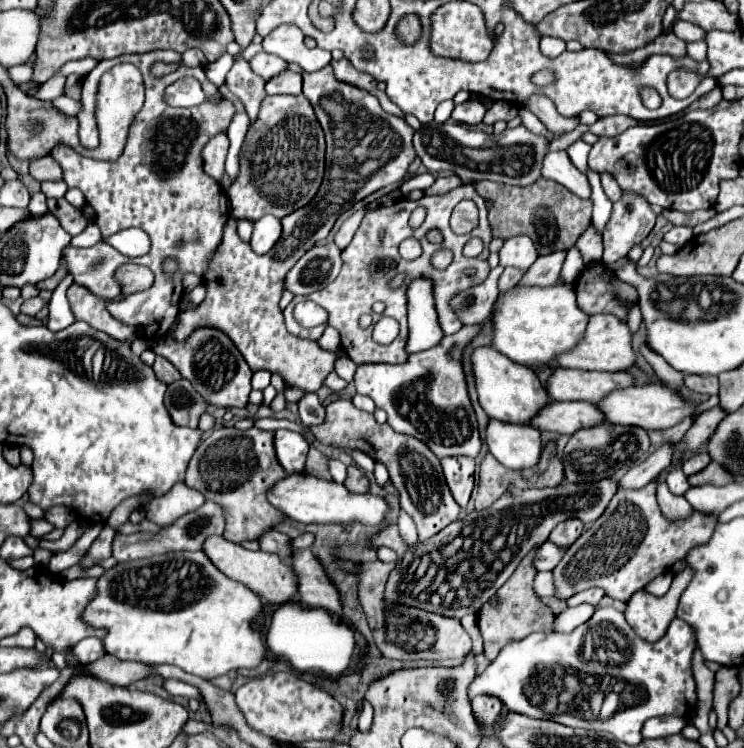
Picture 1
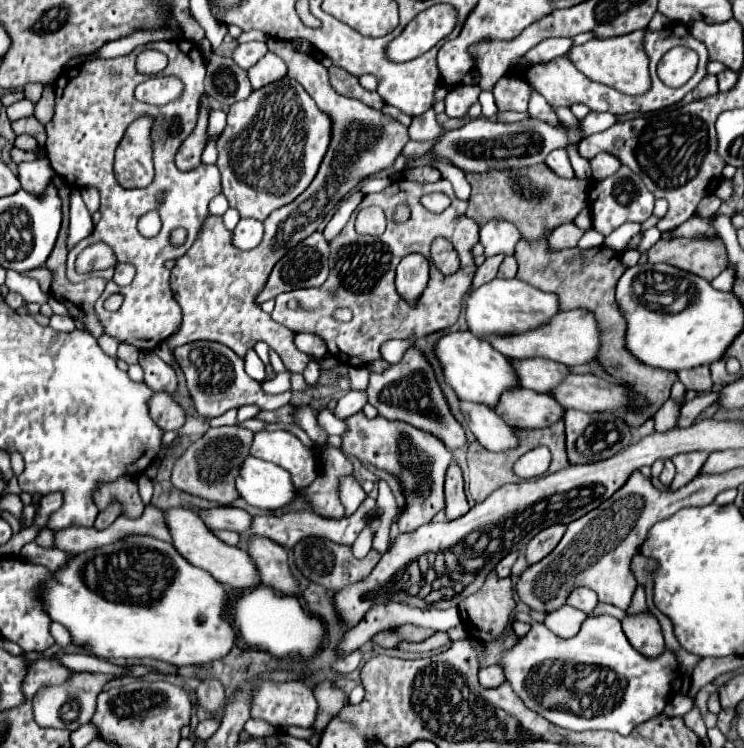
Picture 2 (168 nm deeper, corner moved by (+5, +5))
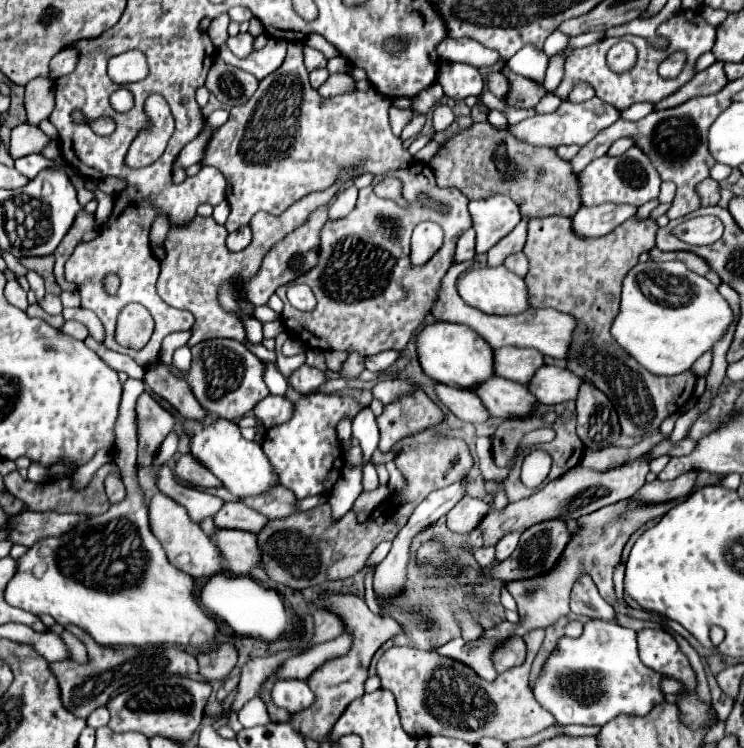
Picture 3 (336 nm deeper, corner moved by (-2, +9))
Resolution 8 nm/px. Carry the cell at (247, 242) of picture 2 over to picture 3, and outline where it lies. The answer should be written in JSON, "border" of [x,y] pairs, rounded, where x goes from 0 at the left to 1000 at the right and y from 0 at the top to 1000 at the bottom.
{"border":[[[325,302],[325,305],[320,305],[317,310],[306,313],[304,329],[306,329],[306,334],[312,334],[312,337],[323,337],[323,334],[328,334],[331,329],[336,329],[336,324],[339,324],[339,307],[336,307],[336,302]]]}

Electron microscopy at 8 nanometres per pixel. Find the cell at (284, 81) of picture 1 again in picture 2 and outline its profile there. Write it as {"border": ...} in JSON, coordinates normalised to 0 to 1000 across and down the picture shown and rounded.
{"border":[[[359,70],[356,78],[351,78],[351,83],[345,83],[343,88],[337,88],[332,94],[332,102],[337,107],[340,120],[348,120],[351,115],[364,112],[364,110],[378,107],[380,102],[386,102],[383,83],[375,75],[370,75],[367,70]]]}

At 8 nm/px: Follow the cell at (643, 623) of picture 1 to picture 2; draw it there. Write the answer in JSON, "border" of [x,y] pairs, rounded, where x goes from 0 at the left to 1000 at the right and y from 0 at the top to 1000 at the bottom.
{"border":[[[875,818],[843,824],[837,829],[837,845],[840,845],[845,861],[851,861],[851,866],[870,880],[872,877],[883,880],[894,869],[888,837]]]}

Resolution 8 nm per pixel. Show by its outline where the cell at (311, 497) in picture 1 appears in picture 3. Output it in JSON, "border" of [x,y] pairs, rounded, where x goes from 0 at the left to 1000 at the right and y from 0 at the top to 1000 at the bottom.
{"border":[[[296,559],[288,570],[274,572],[269,561],[253,561],[250,575],[255,580],[255,604],[269,618],[274,618],[274,623],[280,623],[280,628],[285,628],[296,639],[301,652],[317,666],[349,663],[374,650],[374,634],[360,618],[360,610],[355,607],[349,594],[328,588],[323,572],[315,564]]]}

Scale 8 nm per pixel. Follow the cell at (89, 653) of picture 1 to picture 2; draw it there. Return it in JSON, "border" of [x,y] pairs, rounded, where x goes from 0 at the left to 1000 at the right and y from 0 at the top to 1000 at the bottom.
{"border":[[[69,832],[66,842],[69,842],[69,848],[71,848],[74,858],[77,858],[82,866],[90,866],[90,864],[95,861],[95,850],[93,850],[93,845],[90,845],[90,842],[87,842],[82,834],[77,834],[77,832]]]}

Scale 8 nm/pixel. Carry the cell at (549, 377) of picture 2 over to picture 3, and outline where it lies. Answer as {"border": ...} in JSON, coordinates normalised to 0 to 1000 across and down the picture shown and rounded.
{"border":[[[691,463],[664,468],[667,503],[710,513],[726,489],[731,489],[731,476],[723,468],[691,465]]]}

